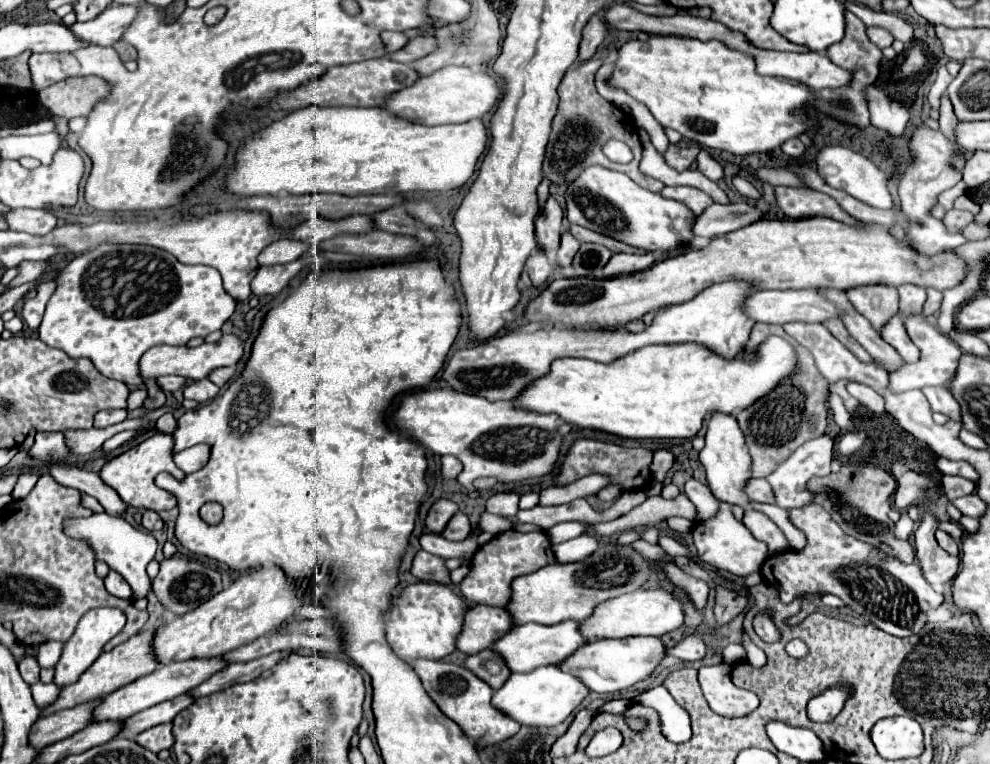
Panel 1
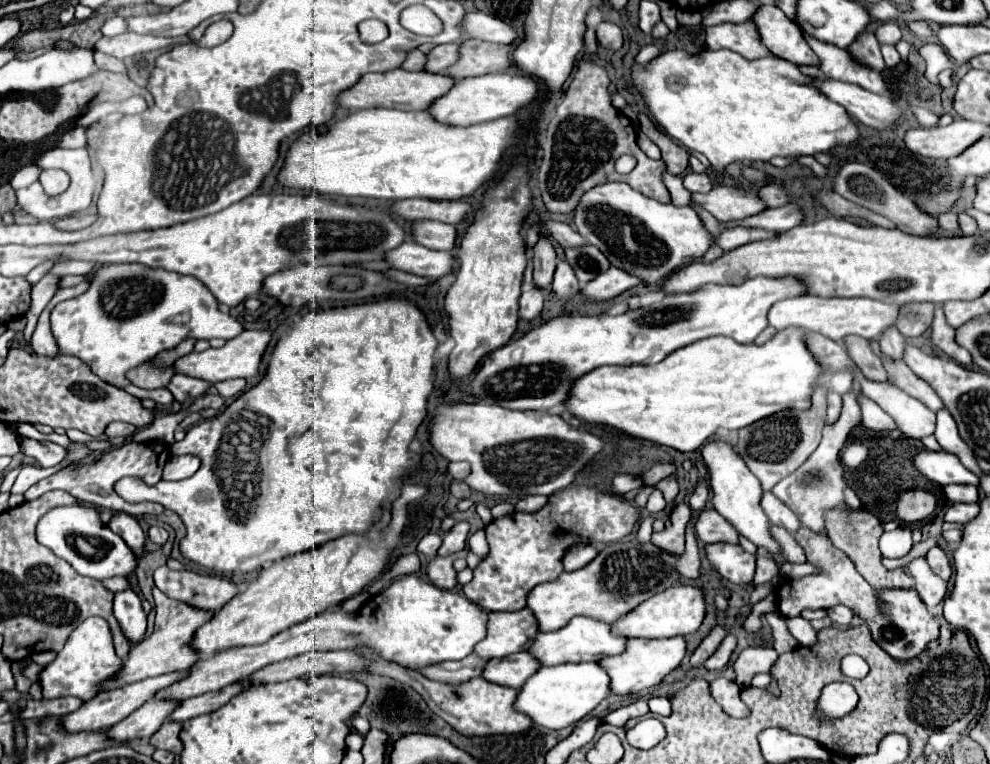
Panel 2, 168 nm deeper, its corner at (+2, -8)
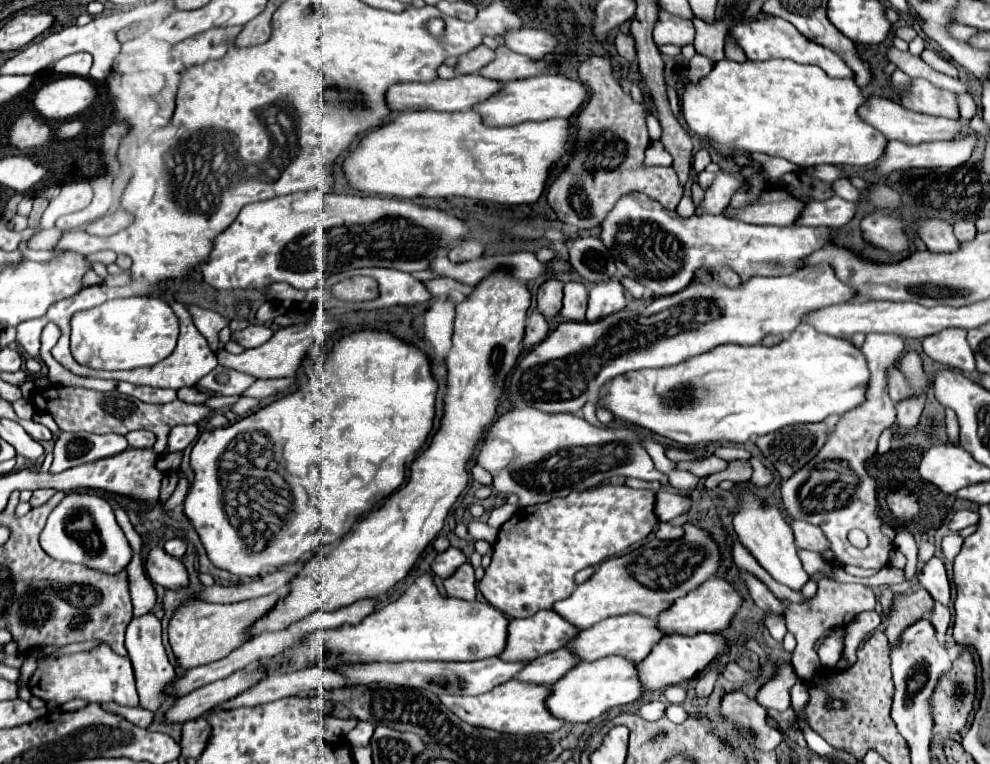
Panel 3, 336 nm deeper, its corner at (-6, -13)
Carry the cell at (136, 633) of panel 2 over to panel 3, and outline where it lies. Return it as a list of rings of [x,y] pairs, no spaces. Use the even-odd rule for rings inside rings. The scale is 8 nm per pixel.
[[[152,613],[132,619],[126,629],[126,649],[128,649],[128,657],[130,657],[130,661],[134,665],[134,673],[136,673],[140,707],[144,707],[148,711],[158,711],[162,707],[162,703],[168,699],[166,685],[170,685],[170,681],[174,681],[174,677],[176,677],[176,671],[174,671],[172,663],[168,661],[168,655],[162,645],[160,619],[156,619]]]

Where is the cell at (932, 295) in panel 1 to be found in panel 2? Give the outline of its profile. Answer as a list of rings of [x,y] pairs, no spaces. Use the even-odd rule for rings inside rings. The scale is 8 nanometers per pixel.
[[[938,306],[934,310],[934,322],[932,322],[932,334],[930,334],[932,344],[942,350],[944,354],[948,354],[950,358],[954,358],[958,364],[962,366],[970,366],[972,364],[972,356],[970,352],[966,352],[966,348],[958,346],[954,340],[954,328],[950,328],[944,320],[944,312]]]

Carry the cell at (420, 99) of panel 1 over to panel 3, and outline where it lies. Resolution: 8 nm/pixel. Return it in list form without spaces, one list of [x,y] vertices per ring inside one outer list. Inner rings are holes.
[[[536,75],[536,77],[506,83],[498,95],[476,105],[474,111],[482,115],[486,125],[496,125],[496,127],[518,125],[522,121],[546,121],[554,117],[572,117],[586,99],[588,99],[588,89],[580,81],[568,79],[564,75]]]

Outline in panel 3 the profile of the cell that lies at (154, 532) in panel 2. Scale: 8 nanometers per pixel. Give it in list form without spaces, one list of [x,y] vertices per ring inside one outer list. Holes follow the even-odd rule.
[[[170,539],[164,545],[164,551],[176,559],[182,559],[186,555],[186,543],[182,539]]]

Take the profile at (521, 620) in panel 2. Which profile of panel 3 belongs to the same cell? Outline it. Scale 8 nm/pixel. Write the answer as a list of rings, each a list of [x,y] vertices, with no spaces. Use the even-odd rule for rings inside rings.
[[[538,611],[536,615],[528,619],[512,619],[508,627],[508,645],[504,653],[500,655],[504,661],[532,661],[540,655],[546,655],[550,651],[556,651],[560,647],[566,647],[580,631],[574,629],[568,621],[562,621],[558,613],[550,611]]]

